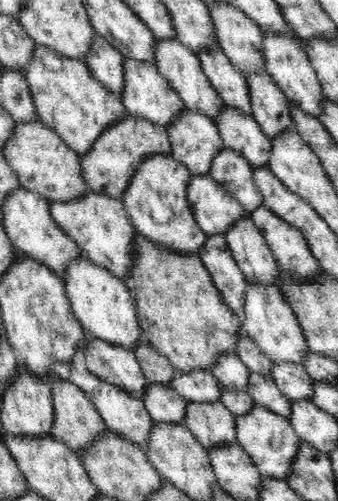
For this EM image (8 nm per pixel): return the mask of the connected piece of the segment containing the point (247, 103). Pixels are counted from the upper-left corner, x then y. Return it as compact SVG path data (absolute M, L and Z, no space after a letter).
M208 48L196 52L196 55L212 87L225 104L246 116L252 115L252 101L248 95L246 74L236 70L230 58L220 48Z

